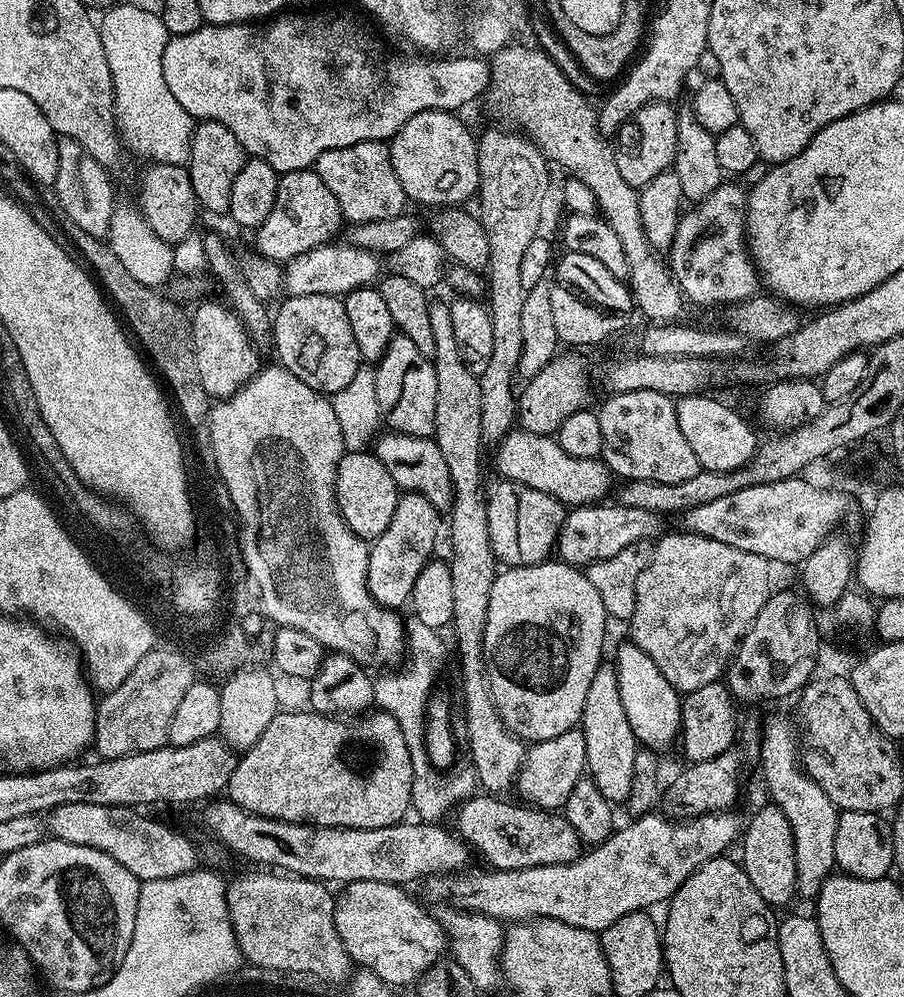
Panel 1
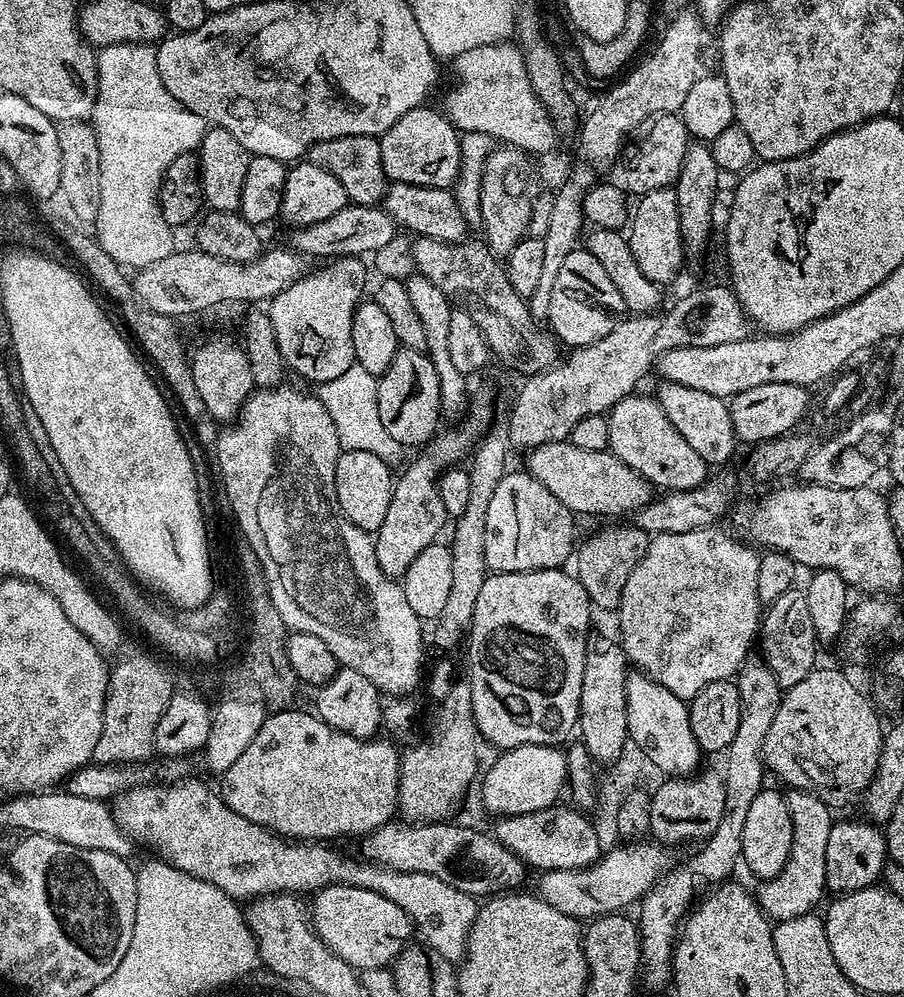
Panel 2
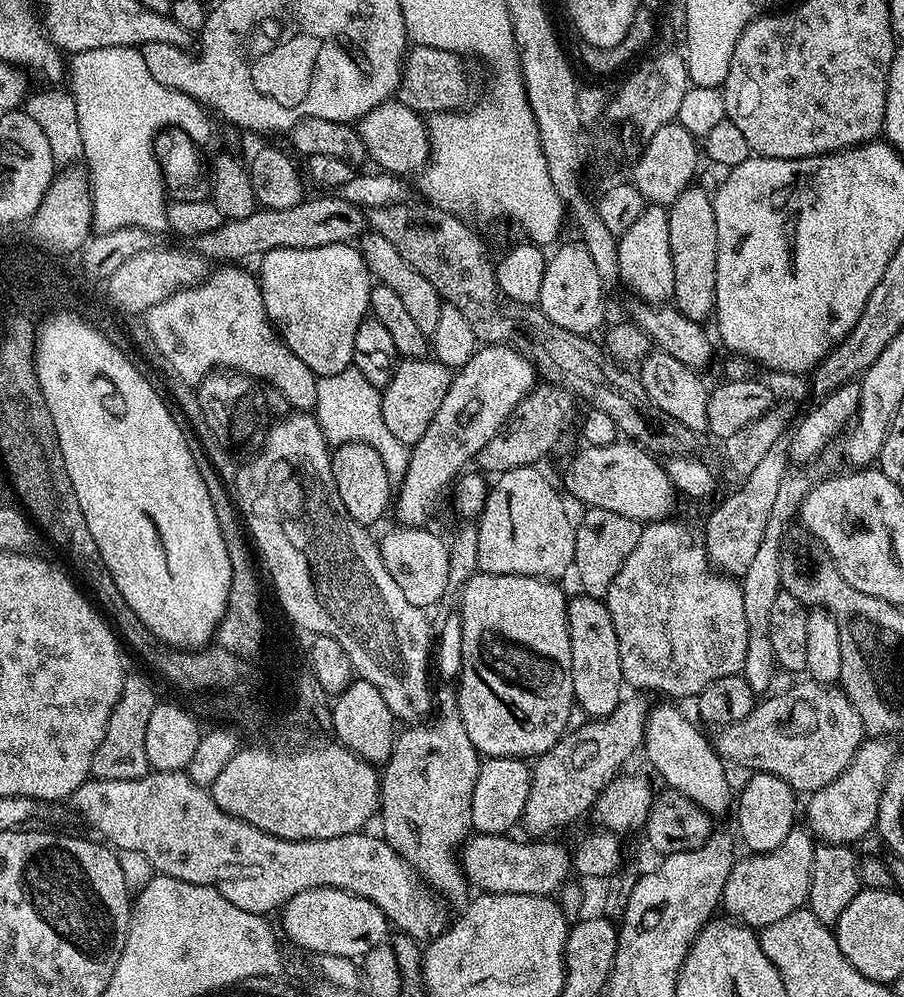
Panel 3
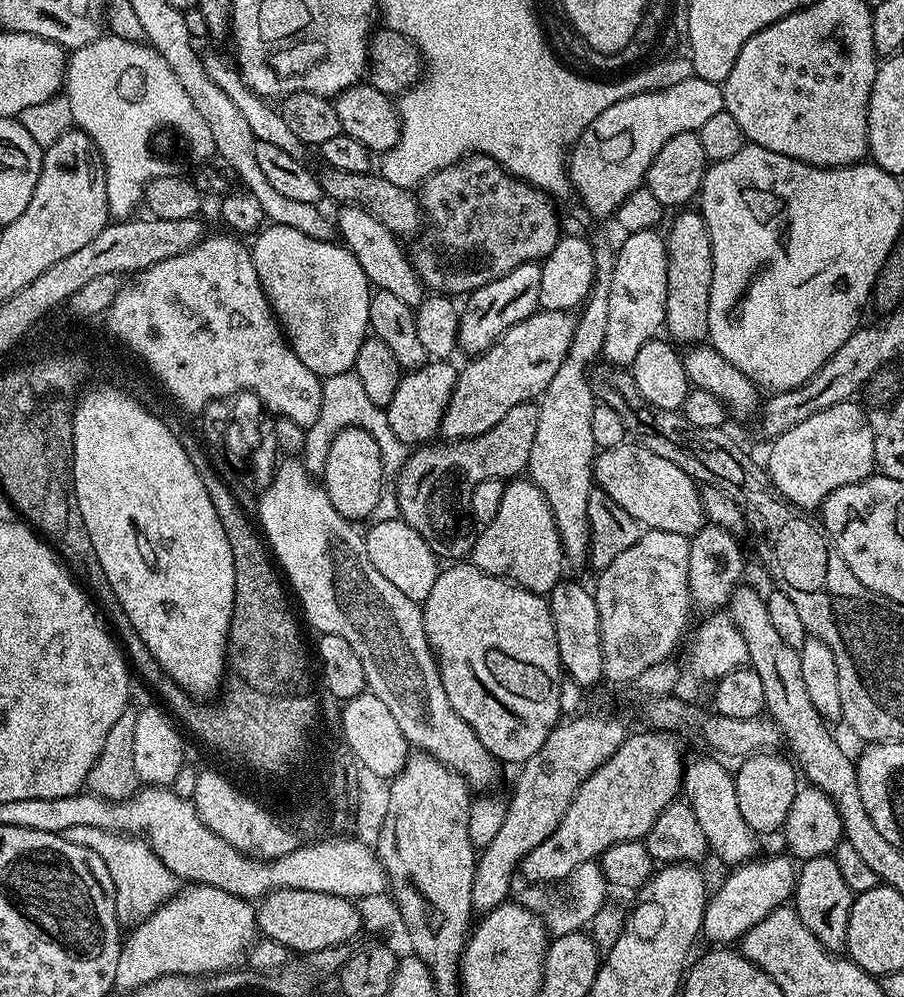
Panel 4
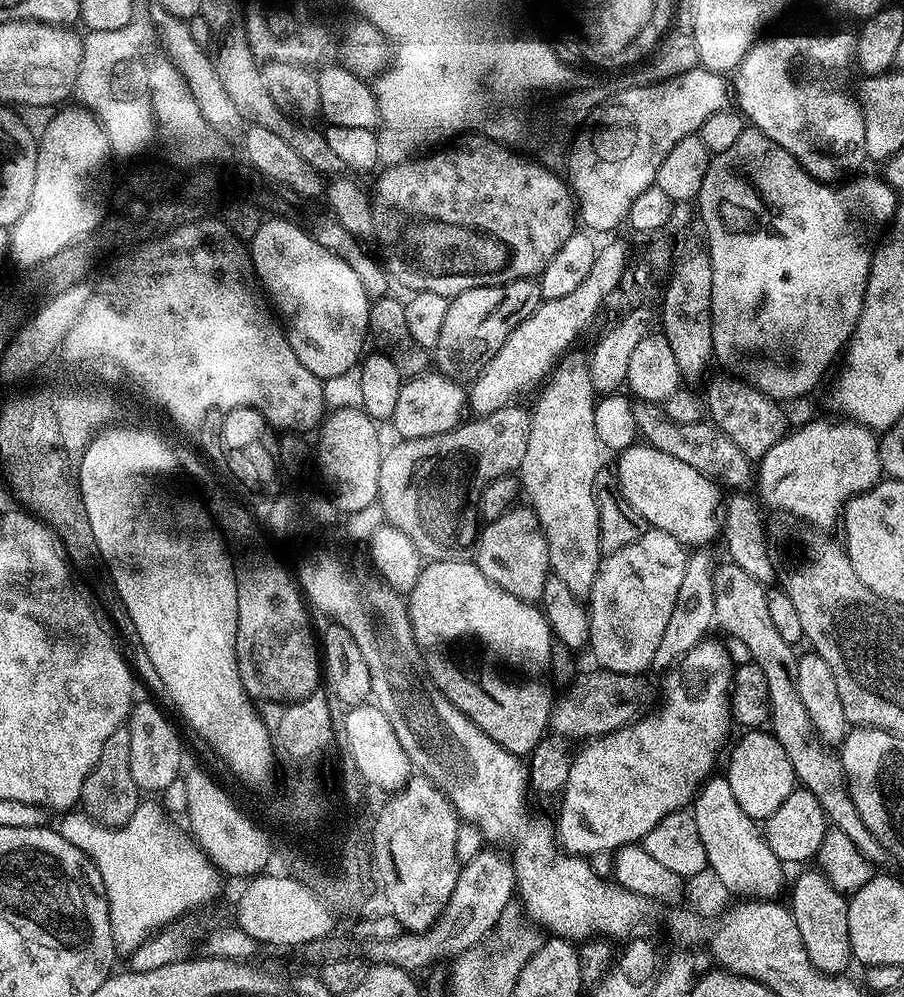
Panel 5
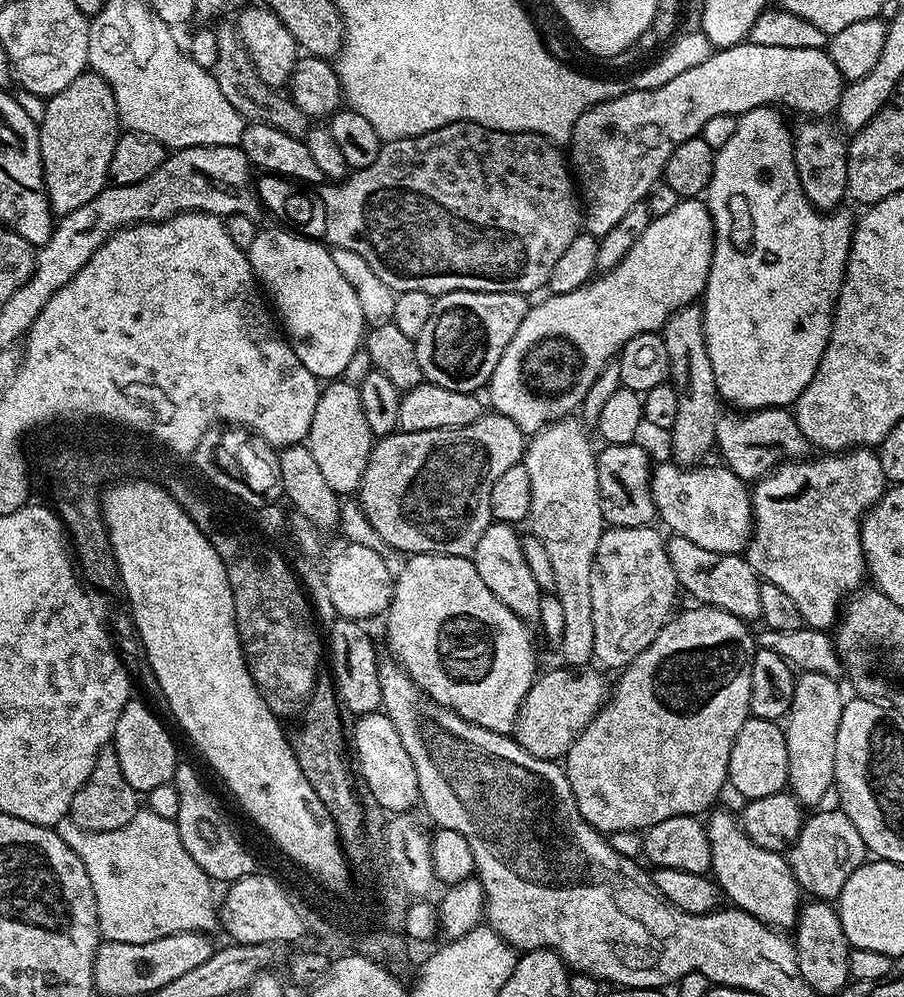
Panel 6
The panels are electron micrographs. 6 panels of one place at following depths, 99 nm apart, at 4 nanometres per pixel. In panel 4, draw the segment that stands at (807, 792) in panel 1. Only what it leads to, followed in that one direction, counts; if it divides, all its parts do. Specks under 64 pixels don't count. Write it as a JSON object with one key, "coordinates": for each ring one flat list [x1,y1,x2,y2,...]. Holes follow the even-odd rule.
{"coordinates":[[787,855,784,856,753,858,749,861,744,861,743,864,737,865,729,871,731,873,719,886,718,890,716,891,715,889,713,891,707,906,704,908,701,935,703,939,706,938,708,940,707,943,714,946,726,946,739,941,762,918,772,913,776,908,783,907,793,897,798,870,793,859]]}

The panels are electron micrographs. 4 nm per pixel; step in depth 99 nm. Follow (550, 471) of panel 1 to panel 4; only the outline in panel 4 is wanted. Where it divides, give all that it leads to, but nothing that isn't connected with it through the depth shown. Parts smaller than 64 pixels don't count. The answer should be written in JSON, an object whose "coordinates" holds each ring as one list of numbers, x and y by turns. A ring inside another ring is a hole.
{"coordinates":[[625,442,616,448,603,449,594,461,594,480,645,529,691,538,706,524,697,481,670,462,670,458,662,458,638,443]]}

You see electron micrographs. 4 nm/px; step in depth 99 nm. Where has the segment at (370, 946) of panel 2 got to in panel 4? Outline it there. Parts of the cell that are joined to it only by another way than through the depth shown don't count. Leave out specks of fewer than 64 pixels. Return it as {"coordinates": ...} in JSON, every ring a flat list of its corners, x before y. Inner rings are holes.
{"coordinates":[[278,888,259,901,256,927,265,937,277,940,289,953,303,954,349,943,356,931,361,931,360,912,347,896,322,894,314,890]]}

